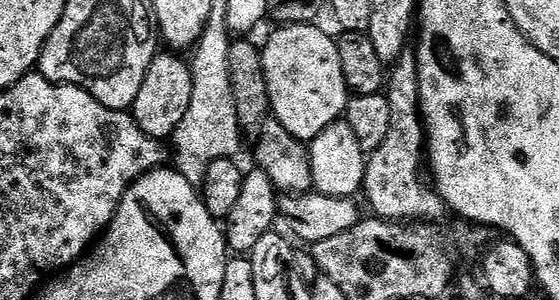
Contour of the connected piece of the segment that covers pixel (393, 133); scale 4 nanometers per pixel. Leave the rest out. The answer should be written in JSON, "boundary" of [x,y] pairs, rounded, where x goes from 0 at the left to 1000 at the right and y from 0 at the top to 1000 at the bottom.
{"boundary":[[[723,177],[707,200],[689,280],[689,313],[696,337],[696,443],[689,443],[689,470],[682,470],[676,497],[662,507],[648,647],[657,647],[658,683],[682,730],[791,733],[791,717],[801,713],[803,693],[760,593],[760,440],[750,367],[750,200],[741,180]]]}

